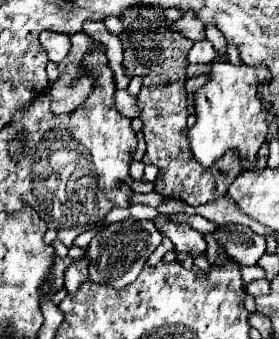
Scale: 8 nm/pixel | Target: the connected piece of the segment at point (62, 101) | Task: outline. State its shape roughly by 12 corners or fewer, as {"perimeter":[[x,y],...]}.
{"perimeter":[[85,32],[71,36],[51,88],[55,114],[75,110],[95,90],[95,78],[79,72],[99,46]]}

